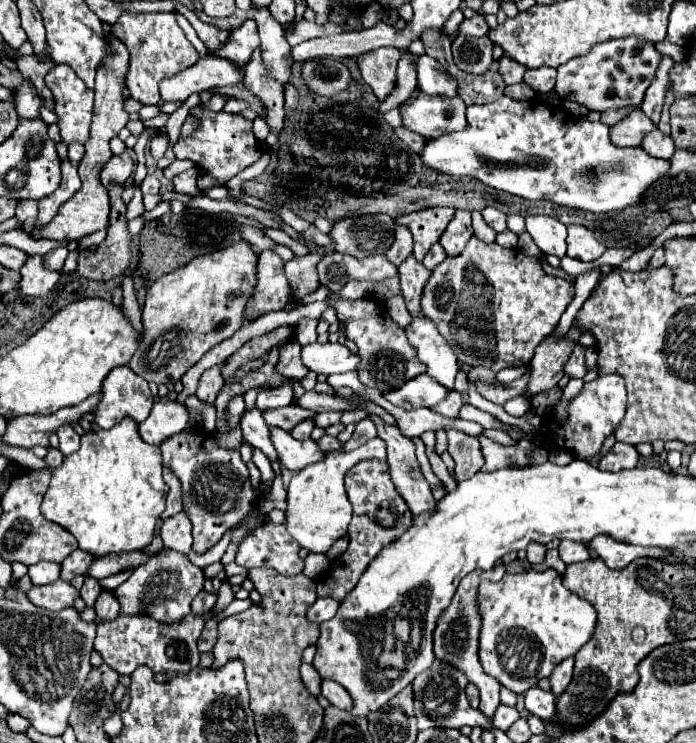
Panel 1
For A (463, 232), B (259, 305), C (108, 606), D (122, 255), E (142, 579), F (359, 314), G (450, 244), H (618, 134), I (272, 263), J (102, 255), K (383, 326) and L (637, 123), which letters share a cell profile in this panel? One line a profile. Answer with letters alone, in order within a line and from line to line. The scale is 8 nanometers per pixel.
A G
B I
C
D J
E
F K
H L

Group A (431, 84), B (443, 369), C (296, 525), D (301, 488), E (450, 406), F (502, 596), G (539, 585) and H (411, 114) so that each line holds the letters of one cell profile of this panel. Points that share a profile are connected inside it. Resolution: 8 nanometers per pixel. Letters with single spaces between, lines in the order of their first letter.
A
B
C D
E
F G
H

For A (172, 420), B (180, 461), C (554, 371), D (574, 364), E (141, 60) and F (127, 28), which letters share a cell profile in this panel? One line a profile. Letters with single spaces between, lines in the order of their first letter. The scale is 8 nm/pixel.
A
B
C
D
E F

